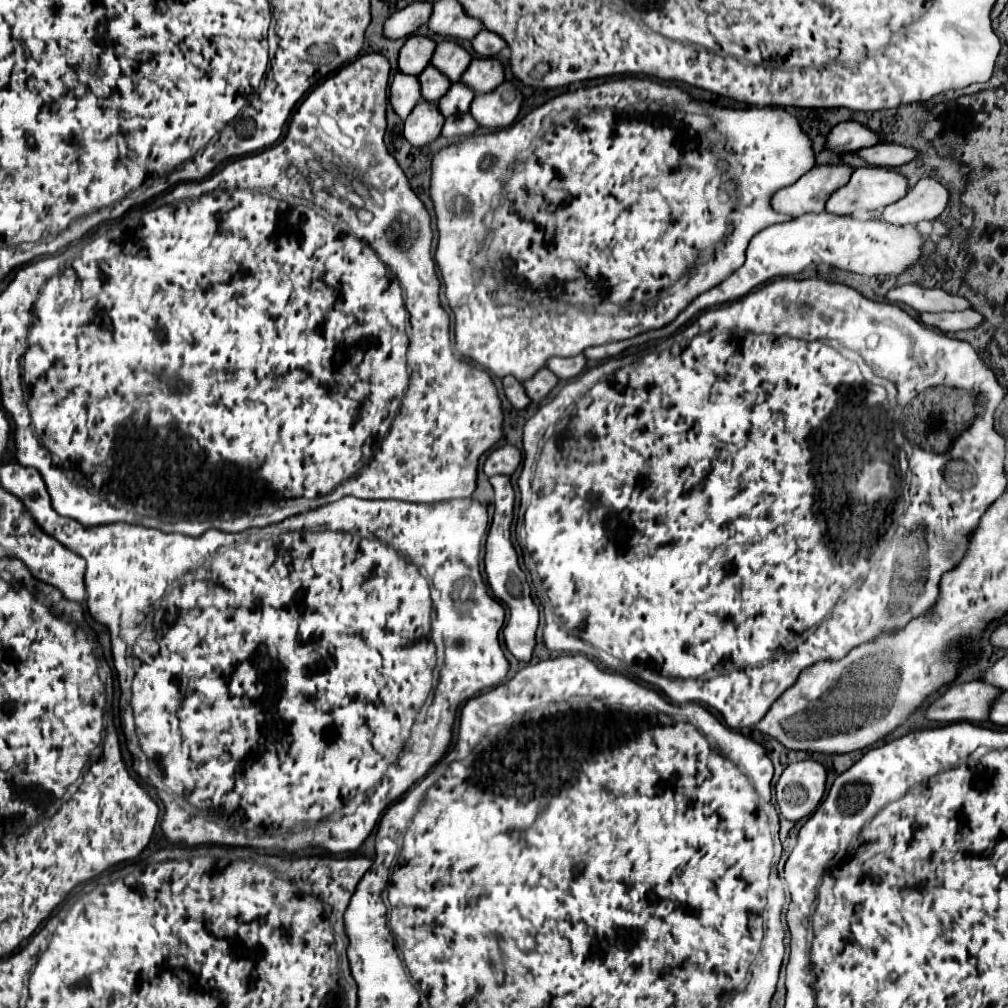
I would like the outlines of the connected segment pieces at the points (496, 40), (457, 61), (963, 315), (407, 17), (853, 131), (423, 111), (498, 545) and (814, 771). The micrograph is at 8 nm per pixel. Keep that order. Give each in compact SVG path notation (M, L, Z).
M479 31L479 35L475 35L475 39L471 39L471 47L473 47L473 53L477 53L479 57L495 57L503 47L505 47L505 41L491 33L491 31Z
M445 41L445 43L437 45L437 49L431 57L431 65L435 69L439 69L443 75L447 75L447 79L451 83L459 81L459 77L463 75L463 71L467 69L469 63L471 63L471 55L453 41Z
M975 309L945 311L945 313L919 313L919 317L925 325L941 329L943 333L957 333L963 329L973 329L983 321L981 313L977 313Z
M411 3L409 7L395 11L383 25L383 37L389 41L405 39L413 35L431 17L431 3Z
M845 121L831 129L825 141L825 149L829 149L835 155L841 155L841 153L859 151L863 147L873 147L877 143L881 143L881 137L877 133L869 131L867 127L855 121Z
M419 101L405 121L405 139L413 147L421 149L439 137L443 123L445 117L439 113L437 103Z
M495 475L489 481L495 489L495 515L493 515L493 523L491 523L487 547L485 547L487 549L485 551L485 573L487 573L487 581L489 581L493 595L501 603L505 603L505 607L509 609L509 621L503 629L503 639L505 639L507 649L519 661L529 661L533 647L535 647L535 631L537 631L537 625L539 625L539 611L537 611L537 605L531 599L531 587L527 583L525 573L519 567L517 553L515 553L515 547L511 543L509 527L511 527L511 519L513 519L515 493L513 493L513 487L511 487L511 481L509 481L507 475Z
M807 759L789 765L775 785L781 815L789 821L799 821L811 815L823 797L825 779L825 769L817 761Z

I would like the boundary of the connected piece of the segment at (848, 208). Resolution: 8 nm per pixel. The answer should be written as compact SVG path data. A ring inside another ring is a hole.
M859 167L853 171L851 179L847 185L839 187L827 201L825 211L835 213L835 215L853 215L859 211L873 211L873 209L883 209L889 203L895 203L907 193L907 179L891 169L883 167Z

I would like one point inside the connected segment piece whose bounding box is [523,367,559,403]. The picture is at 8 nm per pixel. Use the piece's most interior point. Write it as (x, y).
(537, 387)

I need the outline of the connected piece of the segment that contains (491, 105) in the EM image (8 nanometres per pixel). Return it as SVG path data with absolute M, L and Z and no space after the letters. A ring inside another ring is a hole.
M503 83L487 95L475 95L471 103L473 119L485 129L509 127L521 109L521 95L513 83Z

